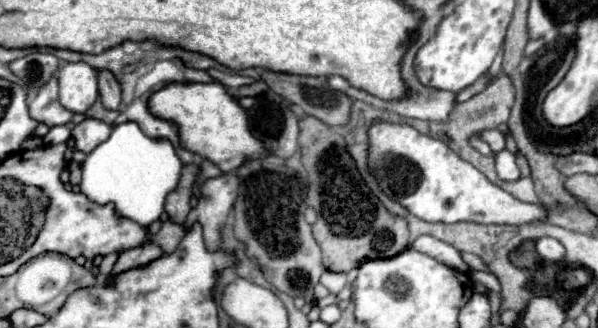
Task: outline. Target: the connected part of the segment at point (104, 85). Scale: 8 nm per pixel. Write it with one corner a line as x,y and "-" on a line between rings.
108,70
98,72
98,92
106,110
118,110
120,106
120,84

